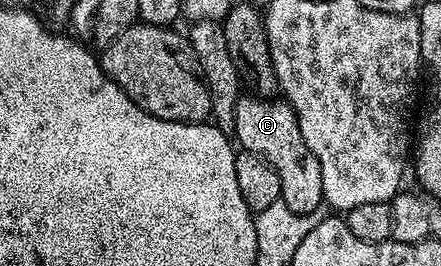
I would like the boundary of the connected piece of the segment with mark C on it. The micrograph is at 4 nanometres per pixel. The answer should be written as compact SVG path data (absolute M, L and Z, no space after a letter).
M241 95L237 99L234 121L235 144L245 153L253 153L266 159L266 163L270 163L270 167L278 171L280 200L286 203L286 207L290 207L290 211L312 213L325 204L322 191L322 167L318 167L318 159L314 159L314 151L306 147L306 139L302 139L298 119L287 101Z

